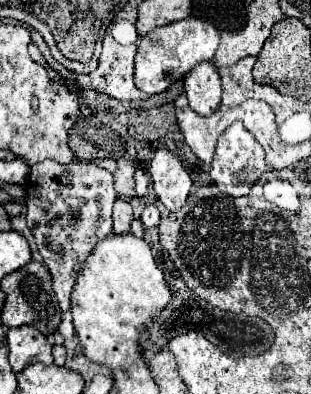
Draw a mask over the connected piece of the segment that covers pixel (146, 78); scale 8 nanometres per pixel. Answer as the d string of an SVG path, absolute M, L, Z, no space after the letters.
M194 16L156 28L146 38L142 38L142 44L138 48L136 74L134 74L136 86L146 94L168 90L168 86L184 78L198 62L210 62L214 58L218 42L220 42L220 34L214 28L214 24Z

